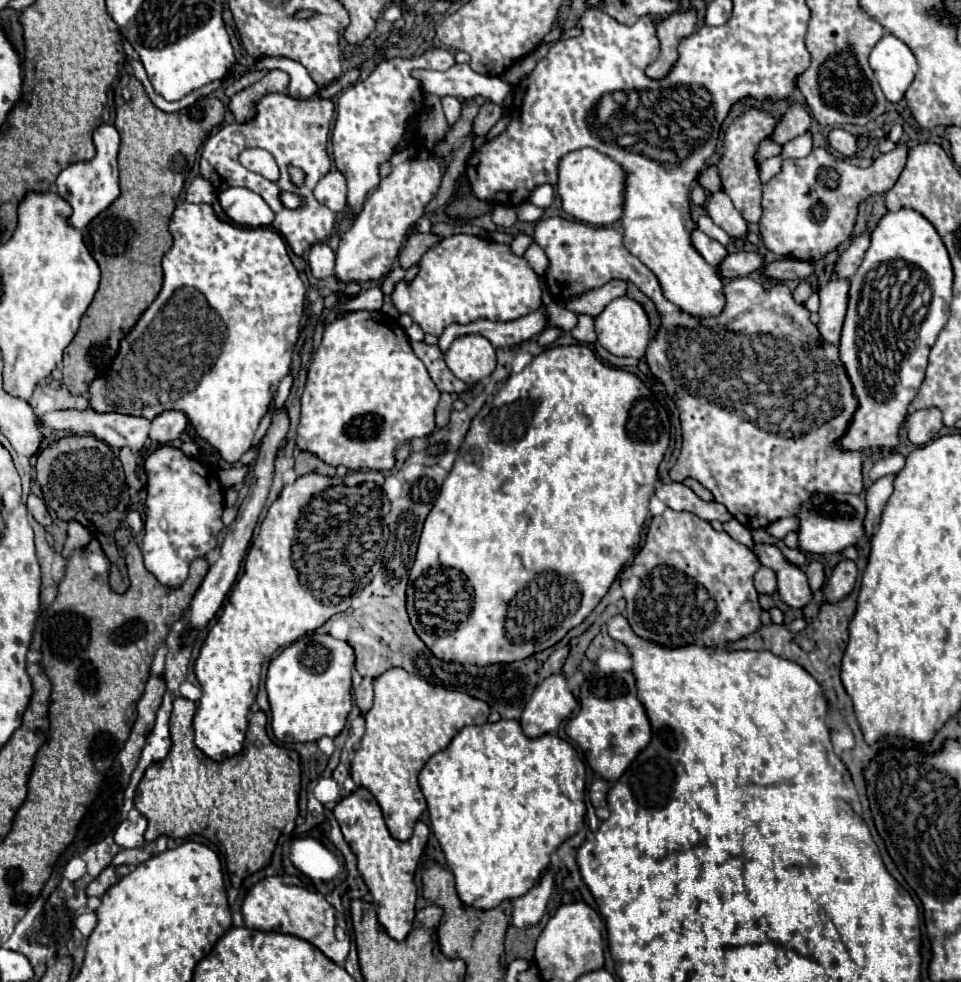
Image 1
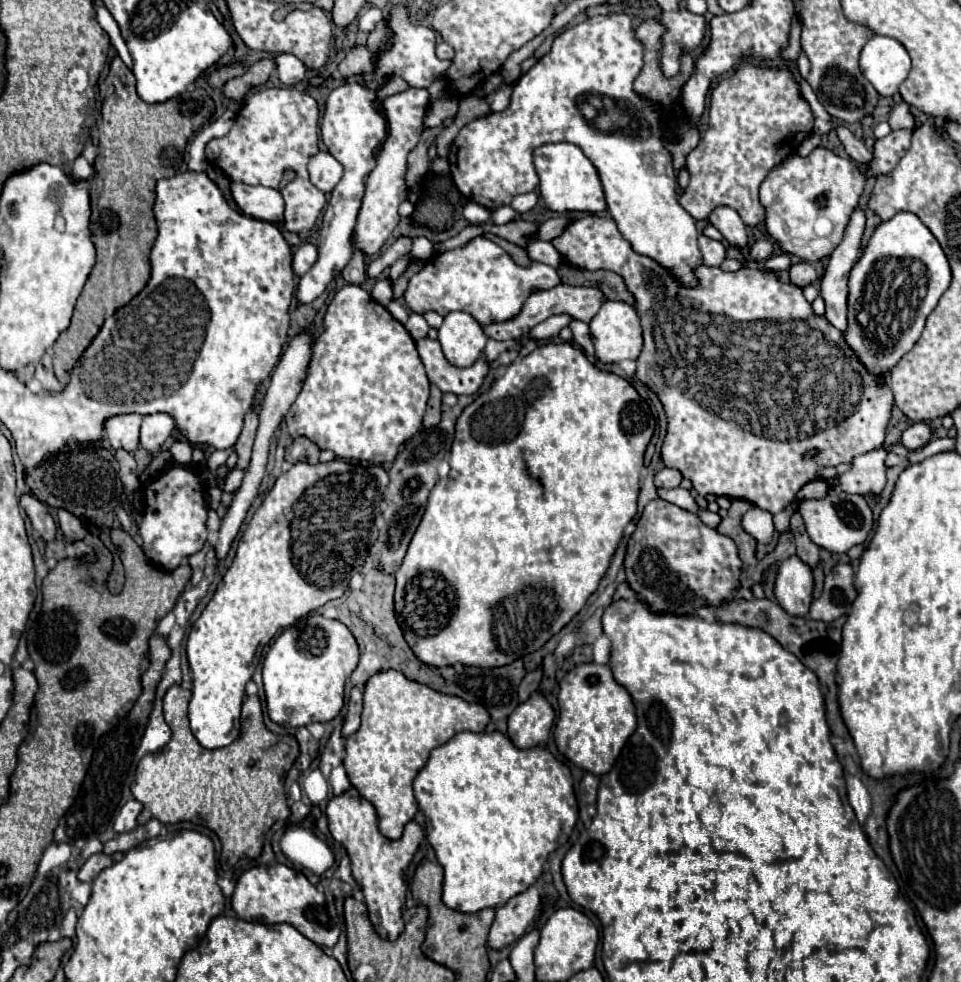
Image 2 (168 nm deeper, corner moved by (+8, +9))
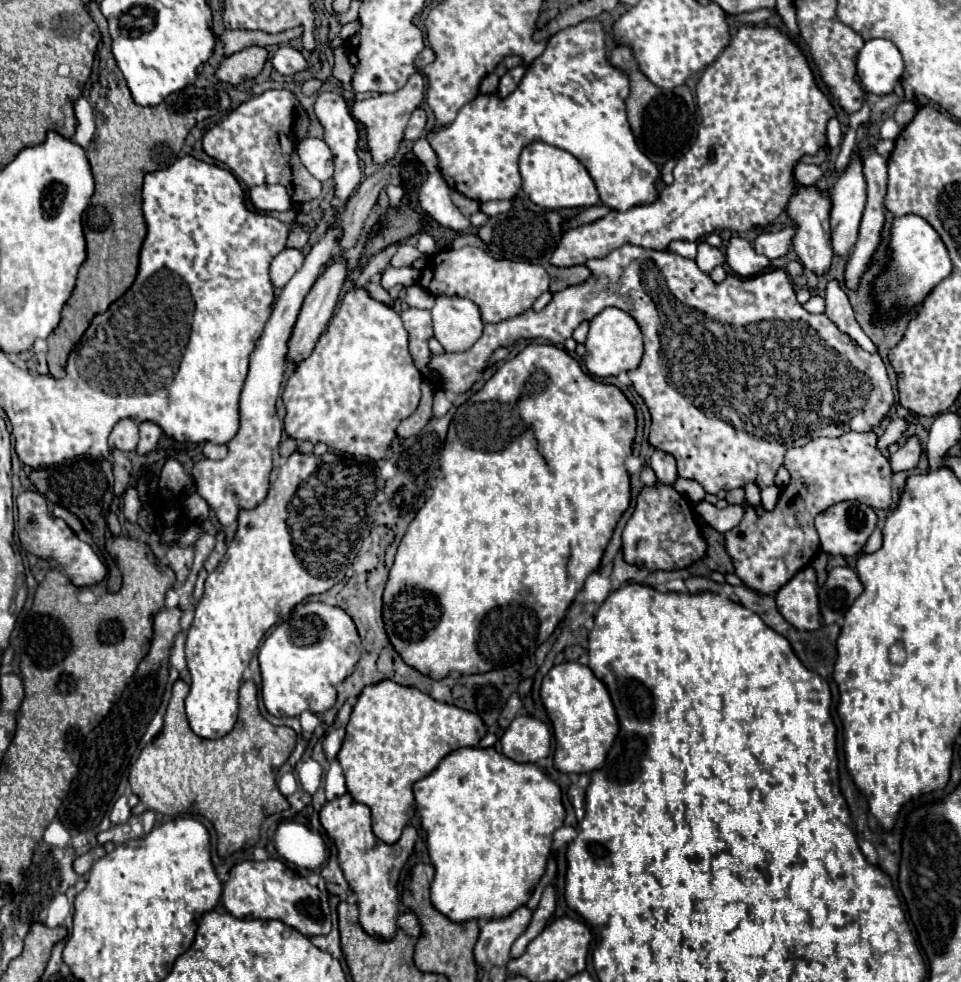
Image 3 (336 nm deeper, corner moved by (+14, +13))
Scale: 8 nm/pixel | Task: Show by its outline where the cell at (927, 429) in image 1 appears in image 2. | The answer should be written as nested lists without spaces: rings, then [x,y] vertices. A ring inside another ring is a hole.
[[[916,422],[902,432],[902,444],[908,450],[916,450],[916,448],[922,448],[930,440],[930,436],[932,436],[930,426],[926,422]]]

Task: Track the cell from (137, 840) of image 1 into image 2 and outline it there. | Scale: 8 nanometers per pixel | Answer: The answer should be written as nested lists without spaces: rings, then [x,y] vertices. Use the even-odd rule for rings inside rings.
[[[130,800],[122,806],[116,822],[114,822],[114,832],[124,834],[124,832],[132,832],[136,828],[136,818],[142,810],[142,804],[138,804],[136,800]]]

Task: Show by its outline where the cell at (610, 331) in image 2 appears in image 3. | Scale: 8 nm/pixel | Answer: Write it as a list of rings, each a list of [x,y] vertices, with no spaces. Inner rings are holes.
[[[606,308],[594,320],[590,322],[590,332],[586,340],[586,354],[584,354],[584,366],[588,372],[596,378],[608,378],[608,376],[618,376],[620,372],[630,372],[634,370],[644,354],[644,344],[642,344],[642,332],[632,316],[618,308]]]

